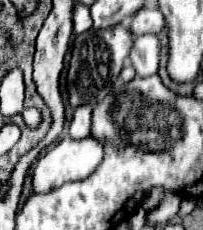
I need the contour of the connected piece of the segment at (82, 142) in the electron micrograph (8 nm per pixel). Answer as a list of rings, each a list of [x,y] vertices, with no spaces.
[[[90,137],[62,139],[48,149],[32,173],[32,191],[46,193],[70,181],[82,181],[102,161],[102,145]]]

